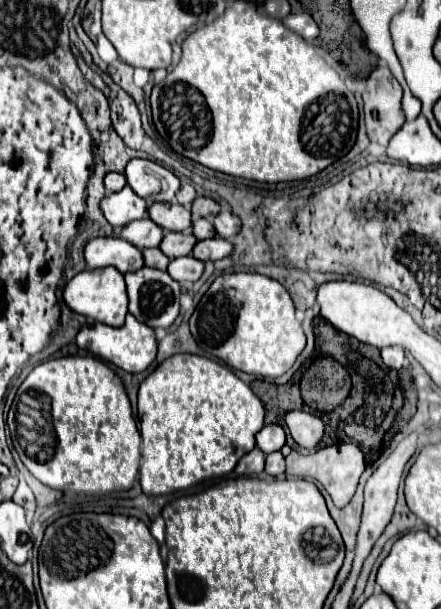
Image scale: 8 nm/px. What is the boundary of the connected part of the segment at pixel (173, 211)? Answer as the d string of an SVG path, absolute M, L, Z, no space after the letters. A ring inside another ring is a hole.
M155 202L149 206L149 218L167 232L189 230L191 212L181 204L173 202Z

